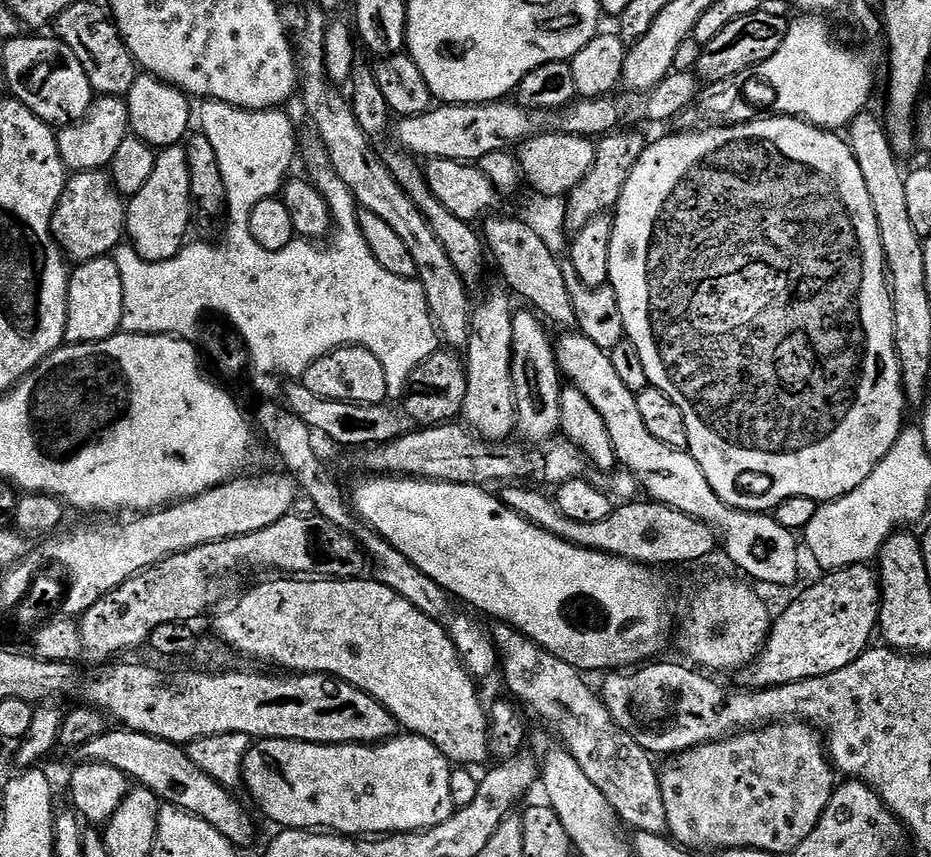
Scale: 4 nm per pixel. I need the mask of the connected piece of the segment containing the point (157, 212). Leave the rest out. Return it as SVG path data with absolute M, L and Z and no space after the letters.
M176 145L161 149L154 164L154 171L142 190L127 203L127 234L129 243L144 261L172 260L183 248L191 227L190 170L186 161L187 149Z

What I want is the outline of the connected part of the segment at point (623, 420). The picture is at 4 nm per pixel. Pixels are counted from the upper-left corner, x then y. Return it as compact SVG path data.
M578 330L565 331L561 336L564 337L555 341L561 377L571 387L582 390L582 394L594 402L594 410L602 414L610 442L614 442L619 467L631 472L637 485L643 491L645 488L649 492L645 493L655 503L705 520L723 539L725 536L728 539L728 556L745 572L745 577L753 576L748 578L761 580L764 584L777 584L780 588L794 583L800 576L800 552L796 549L797 537L793 532L783 528L775 515L739 512L722 502L722 498L714 494L714 486L706 482L706 474L702 474L702 466L694 462L691 452L666 446L666 442L658 442L658 438L646 430L642 413L638 411L637 393L626 390L622 378L618 378L618 373L614 371L611 355L594 346L594 342Z

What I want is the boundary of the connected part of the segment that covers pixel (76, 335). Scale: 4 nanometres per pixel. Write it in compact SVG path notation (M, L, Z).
M111 255L75 265L68 278L65 341L69 344L93 344L117 335L121 331L123 305L122 273Z

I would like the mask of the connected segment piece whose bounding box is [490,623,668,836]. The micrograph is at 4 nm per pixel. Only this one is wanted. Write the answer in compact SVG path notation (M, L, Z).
M497 623L496 629L492 628L491 640L496 646L499 656L499 671L503 674L504 680L508 683L508 688L522 700L528 707L533 708L547 727L558 737L558 740L582 766L582 771L586 773L586 778L606 794L606 802L610 806L621 823L636 832L645 832L655 836L667 833L668 823L666 822L666 802L662 802L662 786L660 785L660 772L652 765L653 757L632 736L631 732L622 730L614 722L610 710L604 704L603 699L587 684L585 673L580 672L574 666L562 662L562 658L554 658L542 646L538 646L529 636L523 636L516 629L508 624Z

